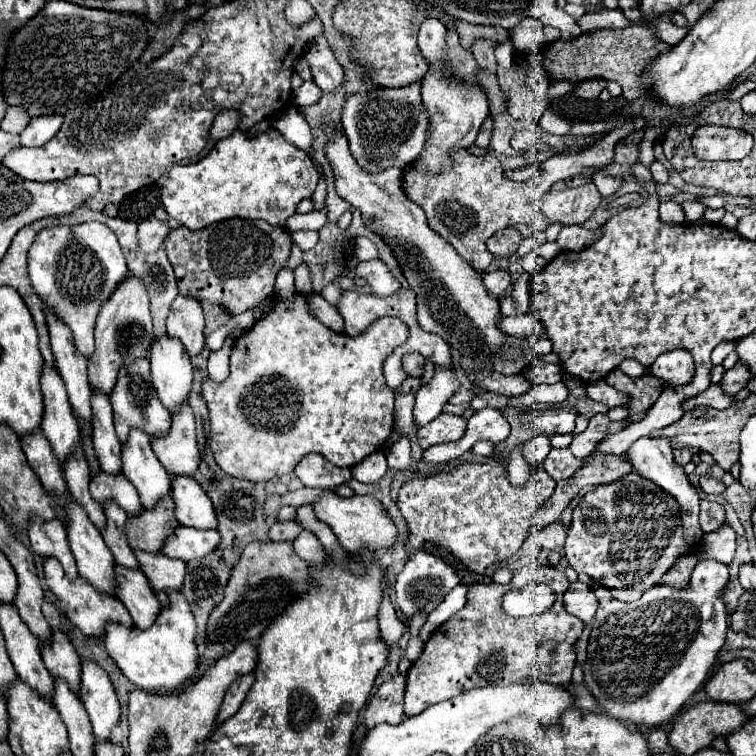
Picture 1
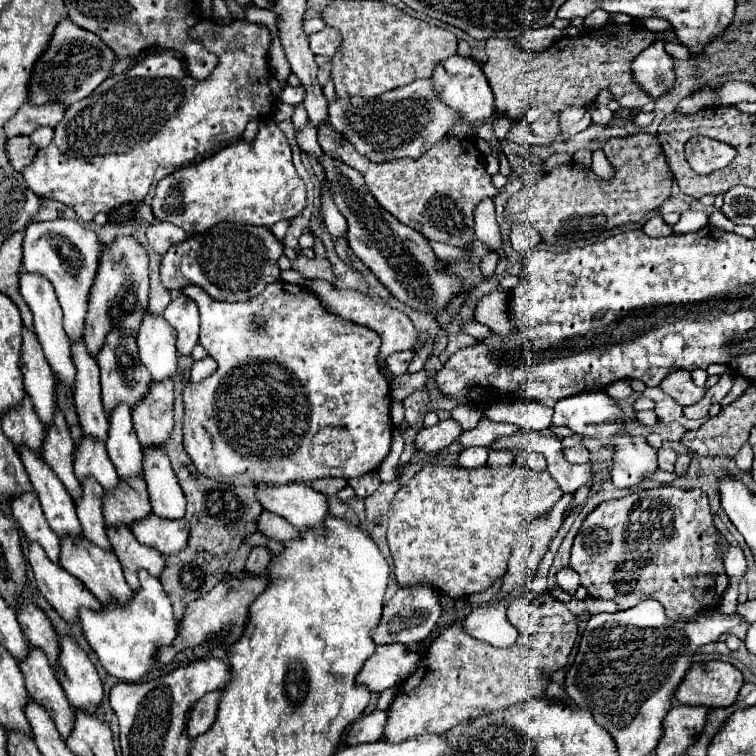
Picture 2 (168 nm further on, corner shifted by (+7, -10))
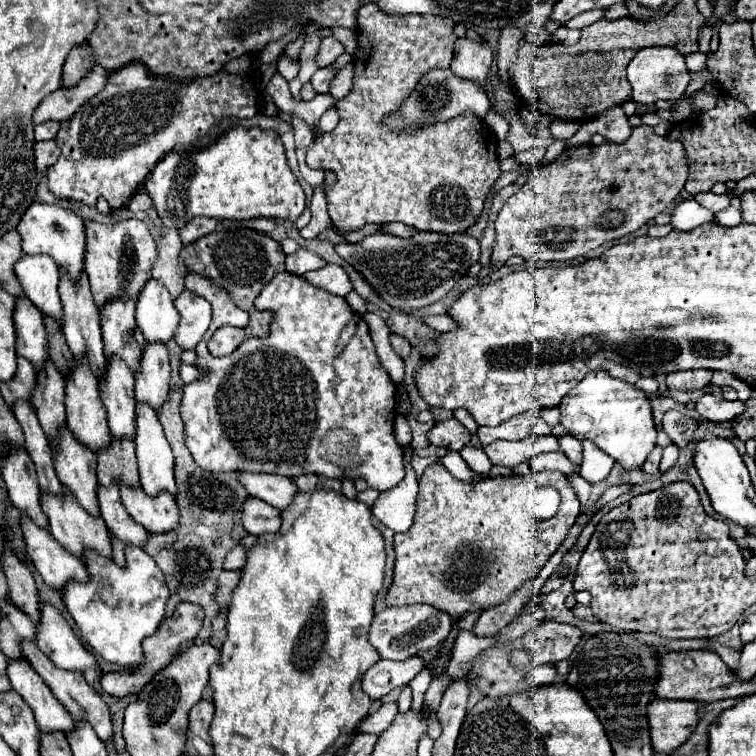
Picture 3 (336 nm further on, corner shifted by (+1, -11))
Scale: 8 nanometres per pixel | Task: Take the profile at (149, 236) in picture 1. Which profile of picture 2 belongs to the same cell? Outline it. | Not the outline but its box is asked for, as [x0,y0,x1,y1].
[147,223,189,255]

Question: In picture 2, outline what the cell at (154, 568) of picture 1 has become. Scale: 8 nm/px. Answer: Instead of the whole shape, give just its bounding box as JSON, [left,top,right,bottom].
[107,527,165,589]

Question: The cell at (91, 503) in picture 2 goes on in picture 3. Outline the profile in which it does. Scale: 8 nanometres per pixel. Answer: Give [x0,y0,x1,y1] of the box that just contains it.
[55,430,99,518]

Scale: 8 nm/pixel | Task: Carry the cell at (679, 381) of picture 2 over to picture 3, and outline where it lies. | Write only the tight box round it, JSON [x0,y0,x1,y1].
[695,394,743,422]

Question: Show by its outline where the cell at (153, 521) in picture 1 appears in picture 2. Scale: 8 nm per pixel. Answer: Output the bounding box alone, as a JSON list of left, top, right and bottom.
[103,479,151,527]

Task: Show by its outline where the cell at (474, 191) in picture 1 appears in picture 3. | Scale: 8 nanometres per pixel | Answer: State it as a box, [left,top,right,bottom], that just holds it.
[307,2,501,234]

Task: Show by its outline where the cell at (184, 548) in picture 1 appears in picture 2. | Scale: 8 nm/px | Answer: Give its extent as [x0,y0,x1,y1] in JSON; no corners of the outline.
[131,513,189,555]

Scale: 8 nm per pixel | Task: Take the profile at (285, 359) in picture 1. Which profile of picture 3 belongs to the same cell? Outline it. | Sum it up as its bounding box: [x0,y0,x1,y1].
[181,272,405,492]

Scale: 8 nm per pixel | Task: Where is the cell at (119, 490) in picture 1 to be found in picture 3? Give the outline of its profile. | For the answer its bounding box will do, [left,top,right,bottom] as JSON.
[65,364,111,454]

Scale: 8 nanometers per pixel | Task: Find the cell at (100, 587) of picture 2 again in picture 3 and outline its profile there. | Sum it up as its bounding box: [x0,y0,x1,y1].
[43,492,111,560]

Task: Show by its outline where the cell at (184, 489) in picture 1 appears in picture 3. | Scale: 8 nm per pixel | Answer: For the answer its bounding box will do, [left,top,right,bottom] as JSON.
[137,404,177,496]

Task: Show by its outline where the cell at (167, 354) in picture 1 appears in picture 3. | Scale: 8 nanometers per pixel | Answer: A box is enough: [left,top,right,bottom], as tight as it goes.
[137,278,179,344]

